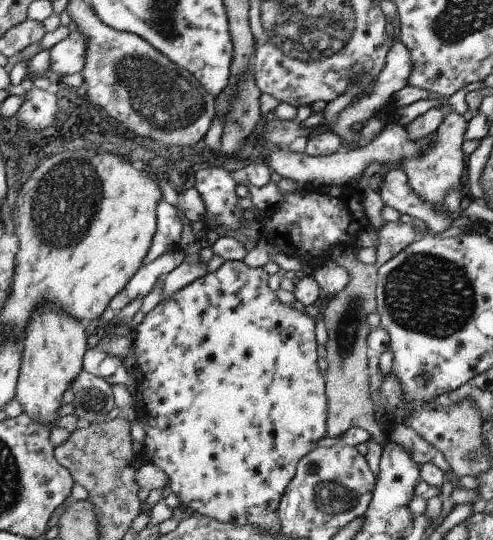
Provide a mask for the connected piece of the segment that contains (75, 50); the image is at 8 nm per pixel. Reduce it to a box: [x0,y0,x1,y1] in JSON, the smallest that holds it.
[49,29,87,79]

